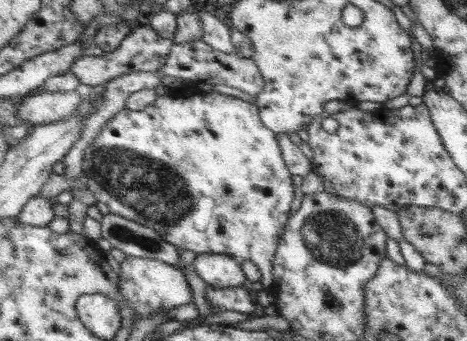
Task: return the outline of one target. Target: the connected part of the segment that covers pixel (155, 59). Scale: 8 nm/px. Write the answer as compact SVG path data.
M150 24L134 25L129 35L125 37L122 45L114 53L104 52L100 56L85 55L79 58L75 64L72 64L71 71L81 79L81 82L91 87L105 85L107 82L113 81L117 77L121 77L123 74L135 69L159 73L159 69L163 69L163 65L166 64L173 45L173 40L163 38Z

